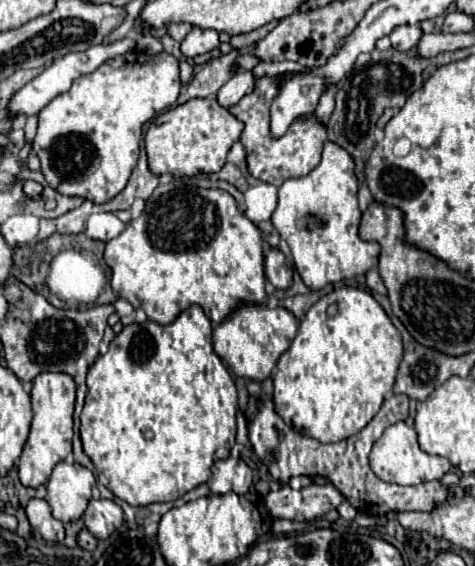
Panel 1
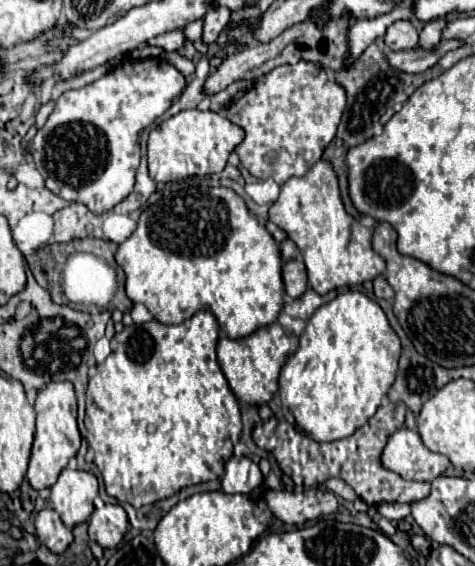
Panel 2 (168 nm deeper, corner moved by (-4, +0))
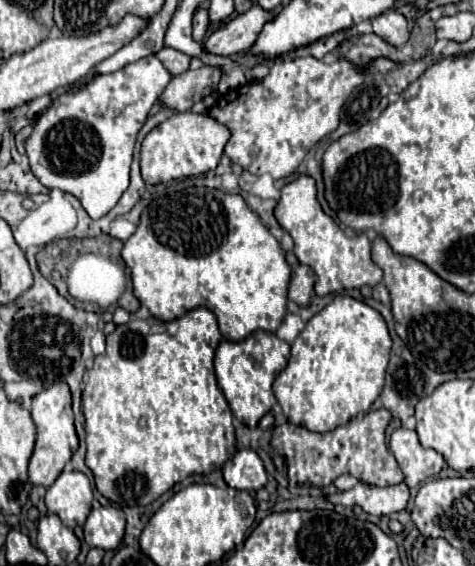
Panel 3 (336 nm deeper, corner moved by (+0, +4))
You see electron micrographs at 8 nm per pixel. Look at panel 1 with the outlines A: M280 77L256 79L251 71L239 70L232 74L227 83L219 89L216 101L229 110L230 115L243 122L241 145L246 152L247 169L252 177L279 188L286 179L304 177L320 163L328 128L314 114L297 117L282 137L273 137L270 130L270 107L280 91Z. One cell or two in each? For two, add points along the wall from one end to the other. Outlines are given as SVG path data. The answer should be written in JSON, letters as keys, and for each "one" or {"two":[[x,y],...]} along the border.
{"A":{"two":[[256,79],[252,89],[229,109]]}}

